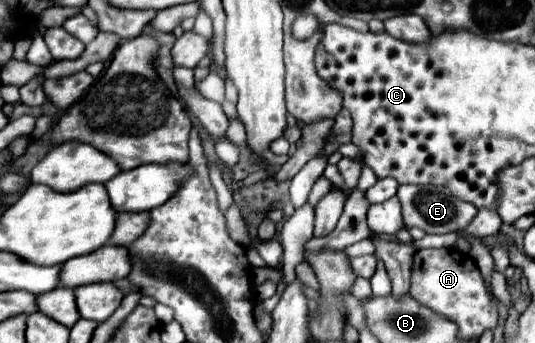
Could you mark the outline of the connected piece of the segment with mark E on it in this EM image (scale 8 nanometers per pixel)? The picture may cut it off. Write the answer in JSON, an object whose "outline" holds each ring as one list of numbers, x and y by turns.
{"outline":[[404,184,398,188,398,200,402,204,402,220,406,228,422,228,426,234,448,234,458,232,466,228,478,210,474,210,472,204,462,202,454,198,446,188,442,186,410,186]]}

